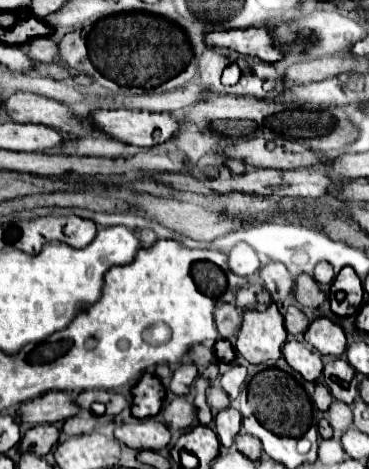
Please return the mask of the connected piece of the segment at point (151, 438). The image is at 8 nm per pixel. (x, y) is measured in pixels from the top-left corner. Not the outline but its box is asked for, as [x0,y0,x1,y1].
[115,409,169,449]

